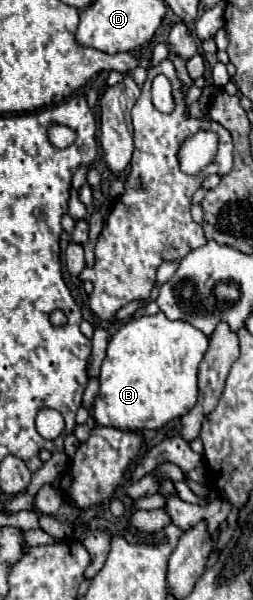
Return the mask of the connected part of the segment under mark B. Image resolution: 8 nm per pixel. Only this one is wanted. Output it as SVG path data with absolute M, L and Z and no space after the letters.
M164 313L142 315L126 321L108 341L106 359L102 361L100 389L94 399L92 417L98 425L116 429L162 429L170 421L186 415L198 397L198 363L208 349L208 337L184 321L170 321Z

